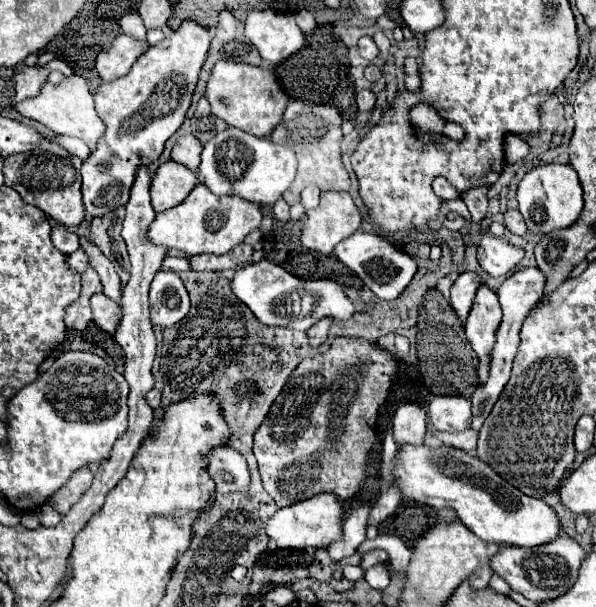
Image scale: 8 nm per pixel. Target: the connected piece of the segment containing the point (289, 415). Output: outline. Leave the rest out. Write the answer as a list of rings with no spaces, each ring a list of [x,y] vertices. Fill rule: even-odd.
[[[334,338],[332,346],[324,354],[304,358],[294,368],[280,396],[270,406],[268,416],[254,432],[254,456],[258,460],[262,484],[278,508],[302,502],[322,492],[330,492],[340,500],[348,500],[358,492],[366,472],[366,458],[374,442],[378,408],[386,402],[396,372],[396,362],[382,346],[360,338]]]

